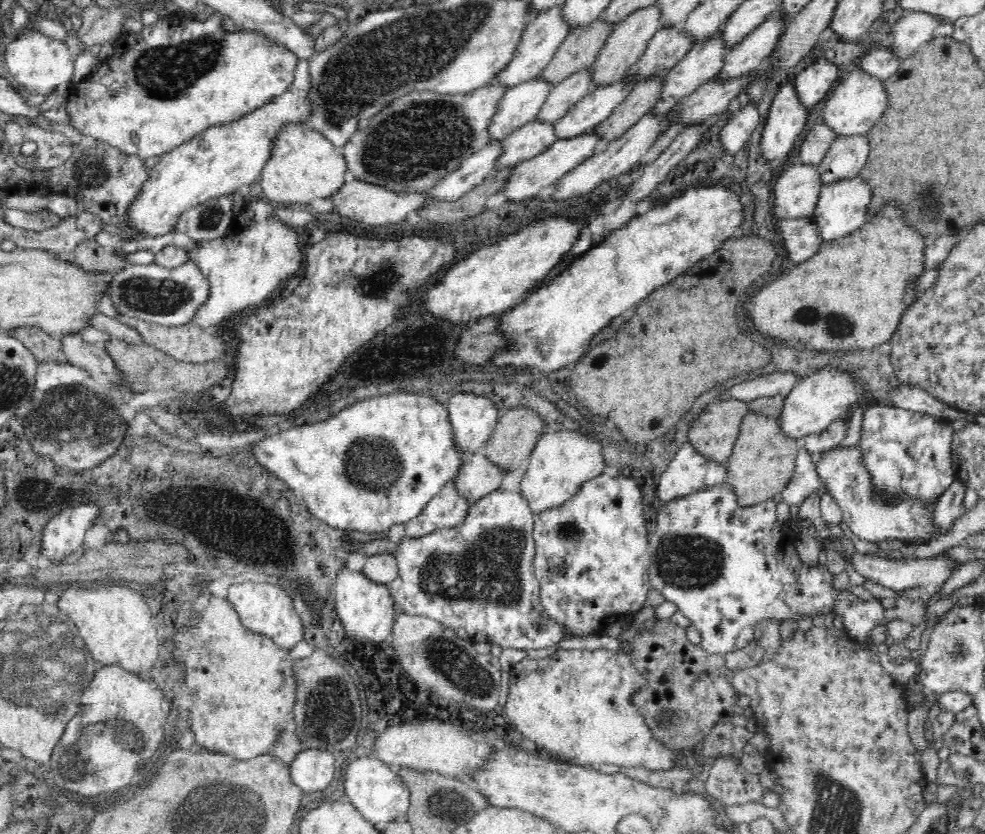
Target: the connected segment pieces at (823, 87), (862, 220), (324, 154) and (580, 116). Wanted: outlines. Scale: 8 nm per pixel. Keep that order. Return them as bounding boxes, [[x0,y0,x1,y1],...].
[[795,58,841,111],[812,174,874,240],[258,124,348,205],[555,73,637,139]]

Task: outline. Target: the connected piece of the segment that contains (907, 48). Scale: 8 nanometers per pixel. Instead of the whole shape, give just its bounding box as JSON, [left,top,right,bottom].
[891,11,944,59]

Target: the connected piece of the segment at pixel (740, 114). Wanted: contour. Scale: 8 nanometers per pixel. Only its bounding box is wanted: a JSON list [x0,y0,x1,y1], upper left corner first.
[719,102,760,156]

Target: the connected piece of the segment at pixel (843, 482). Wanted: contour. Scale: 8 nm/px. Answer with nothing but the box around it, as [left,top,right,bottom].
[815,445,949,545]

